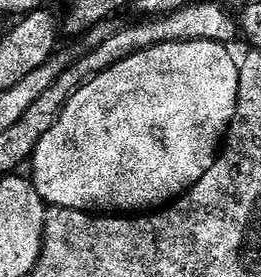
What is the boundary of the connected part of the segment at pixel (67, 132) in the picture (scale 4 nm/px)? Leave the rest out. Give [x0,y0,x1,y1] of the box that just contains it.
[30,41,240,214]

